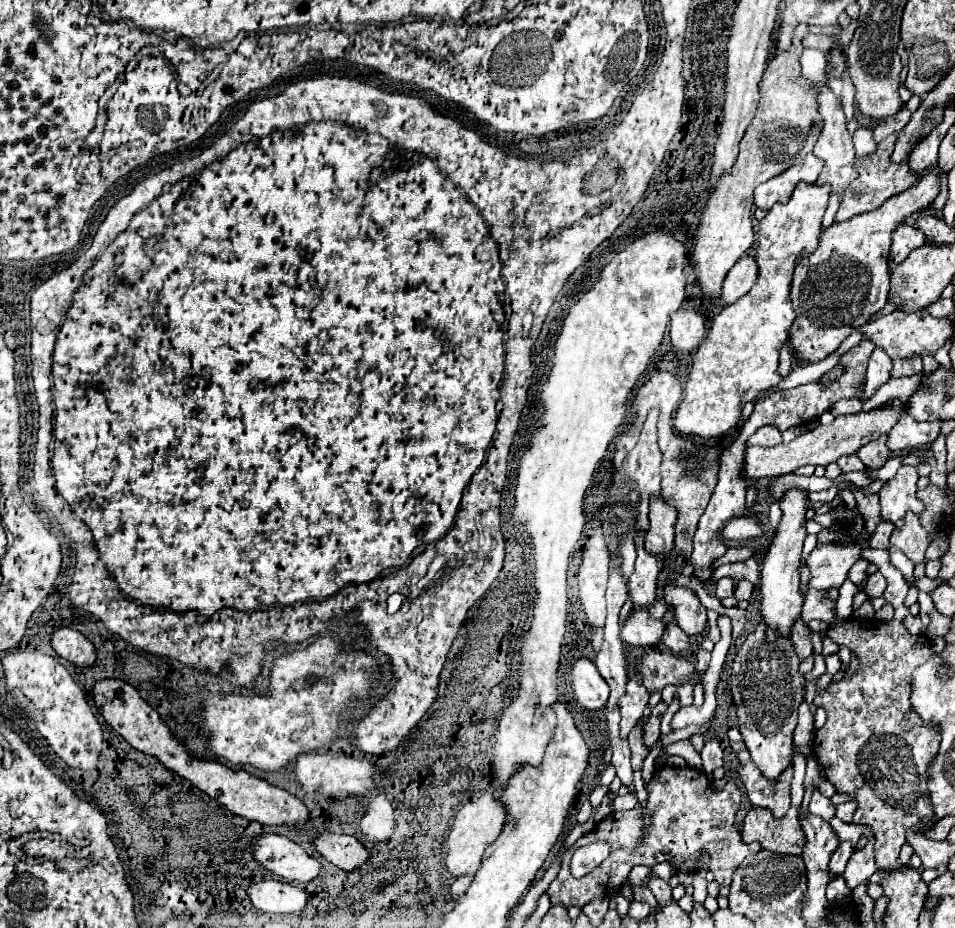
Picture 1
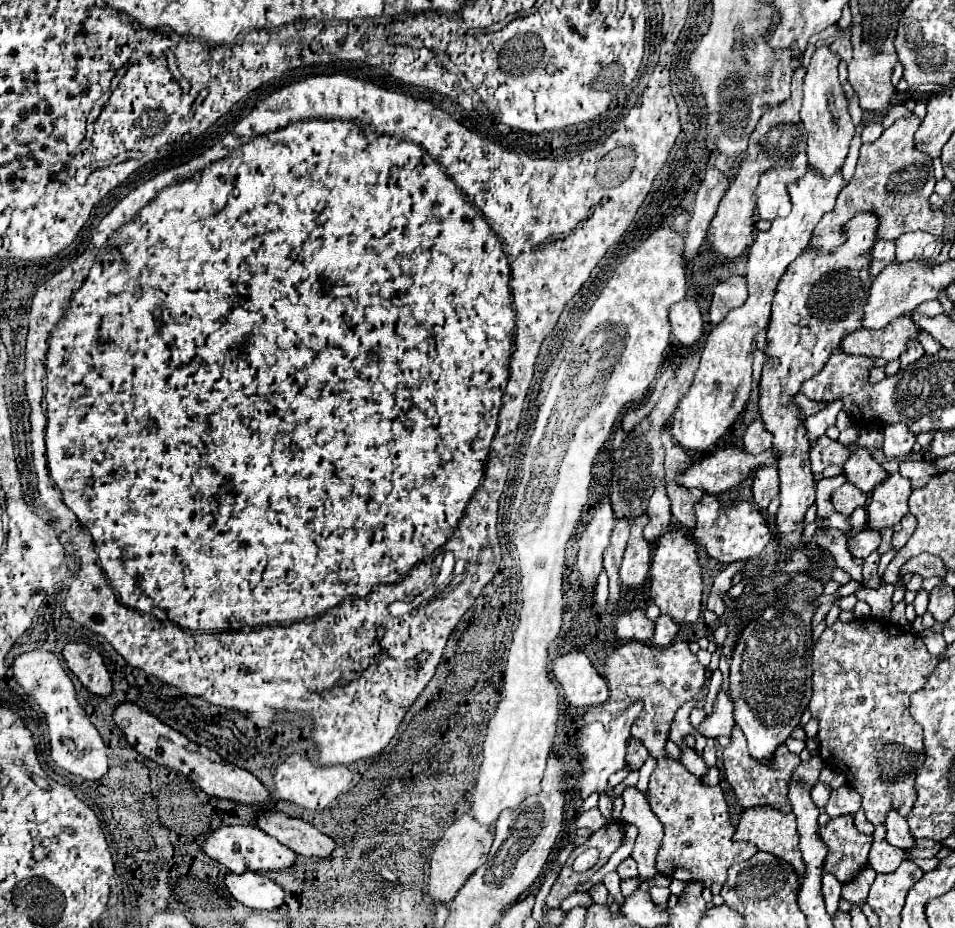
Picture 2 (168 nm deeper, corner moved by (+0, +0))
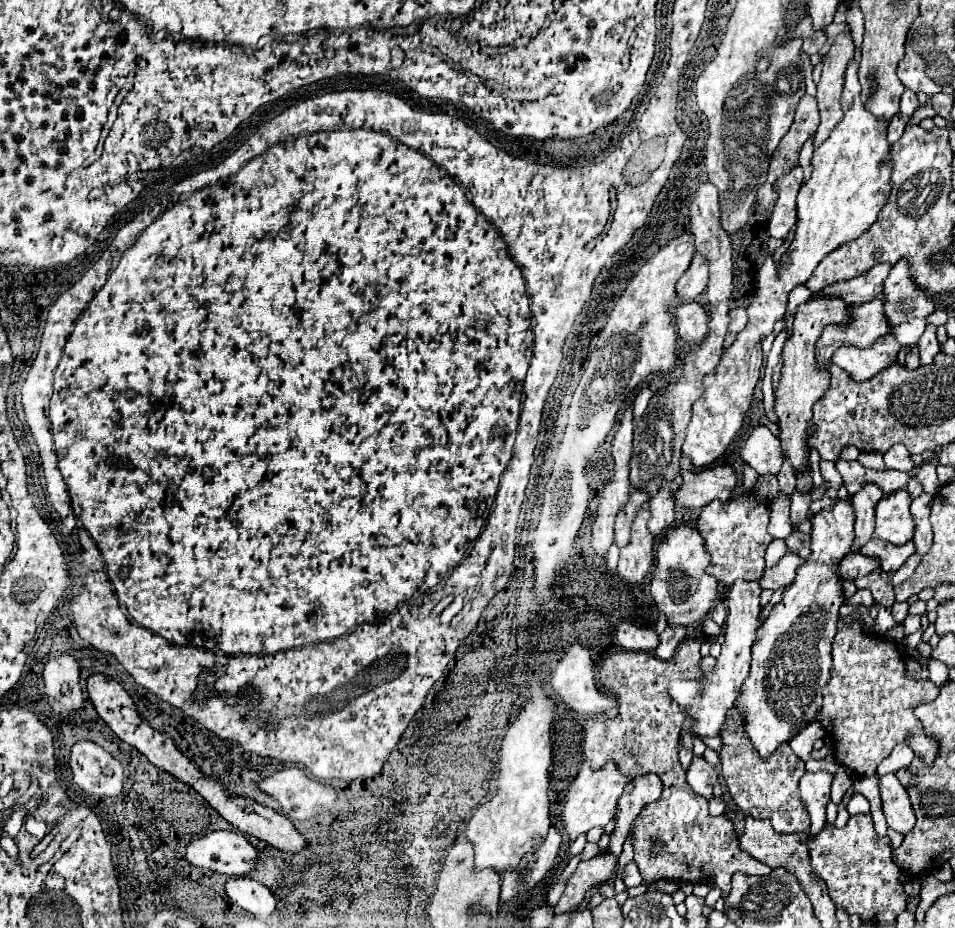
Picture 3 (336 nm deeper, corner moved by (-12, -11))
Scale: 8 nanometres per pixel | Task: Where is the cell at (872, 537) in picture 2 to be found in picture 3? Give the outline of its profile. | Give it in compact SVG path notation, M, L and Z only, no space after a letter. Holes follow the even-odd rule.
M850 552L850 554L848 554L848 556L844 556L844 560L840 562L838 574L840 574L840 576L844 576L846 580L854 580L854 578L866 576L866 574L870 574L870 572L878 570L878 568L880 568L880 558Z

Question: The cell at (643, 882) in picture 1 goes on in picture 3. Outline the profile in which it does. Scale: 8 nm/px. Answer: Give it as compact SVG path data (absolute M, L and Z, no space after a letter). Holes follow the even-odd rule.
M630 862L624 870L622 870L622 878L624 878L624 884L626 888L632 888L632 886L640 886L644 880L640 876L640 870L636 866L636 862Z

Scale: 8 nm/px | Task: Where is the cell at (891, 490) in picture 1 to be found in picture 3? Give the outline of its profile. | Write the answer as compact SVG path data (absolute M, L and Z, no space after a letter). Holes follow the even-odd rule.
M896 490L876 504L874 538L906 544L914 536L914 516L910 512L912 496L908 490Z

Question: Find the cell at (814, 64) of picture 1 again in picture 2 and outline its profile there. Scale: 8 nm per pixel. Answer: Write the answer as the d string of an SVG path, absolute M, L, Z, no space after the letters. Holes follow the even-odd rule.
M822 45L816 49L816 53L812 55L810 59L810 65L806 69L806 77L804 77L804 105L800 109L800 119L804 123L804 129L808 131L808 139L806 139L806 155L808 155L808 163L812 165L812 169L816 169L818 173L822 173L824 177L836 173L846 155L848 155L848 145L854 137L854 123L848 115L848 109L846 105L846 95L838 83L838 55L830 51L828 45ZM832 89L834 93L834 105L838 107L838 121L830 115L828 111L828 101L826 101L826 95L828 91Z

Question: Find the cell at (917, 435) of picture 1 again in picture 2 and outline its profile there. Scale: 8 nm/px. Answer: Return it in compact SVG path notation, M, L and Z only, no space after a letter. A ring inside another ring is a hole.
M896 423L896 425L884 427L882 451L884 451L884 455L888 459L906 457L912 451L914 443L916 443L916 437L914 437L914 433L908 431L908 427L904 423Z

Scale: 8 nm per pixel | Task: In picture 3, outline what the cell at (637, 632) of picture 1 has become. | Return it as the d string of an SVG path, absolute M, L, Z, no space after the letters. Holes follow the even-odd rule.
M622 622L616 628L616 640L624 650L646 650L646 652L652 652L652 650L656 650L658 634L654 632L654 628Z

